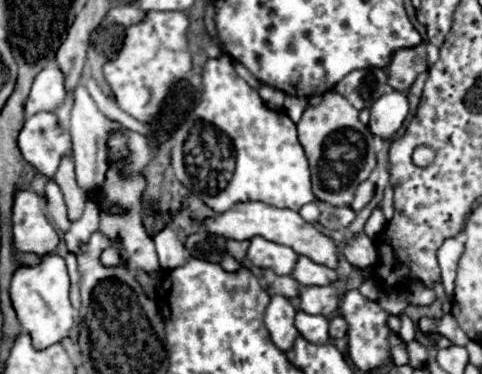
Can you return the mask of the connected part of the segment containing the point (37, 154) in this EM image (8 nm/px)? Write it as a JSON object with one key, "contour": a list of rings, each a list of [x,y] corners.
{"contour":[[[38,113],[28,117],[18,137],[24,159],[46,177],[54,177],[62,157],[72,155],[72,137],[60,125],[56,113]]]}

